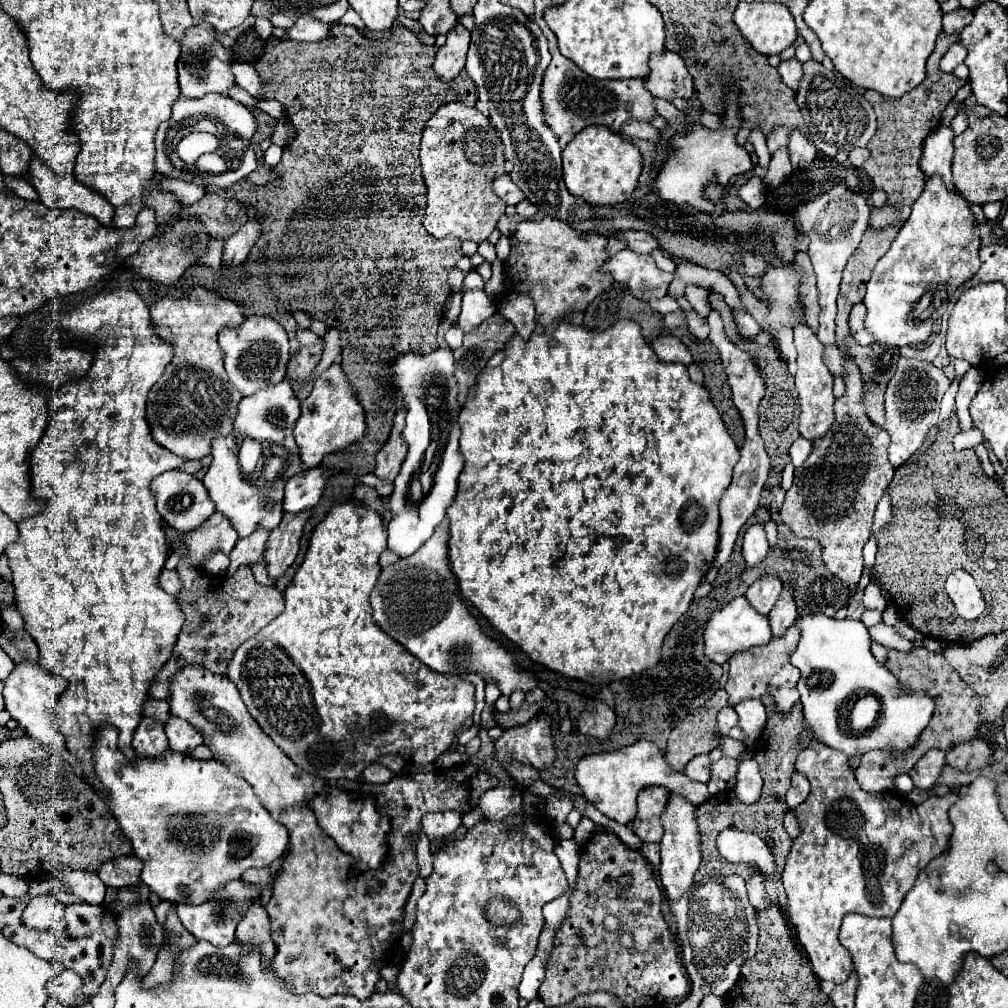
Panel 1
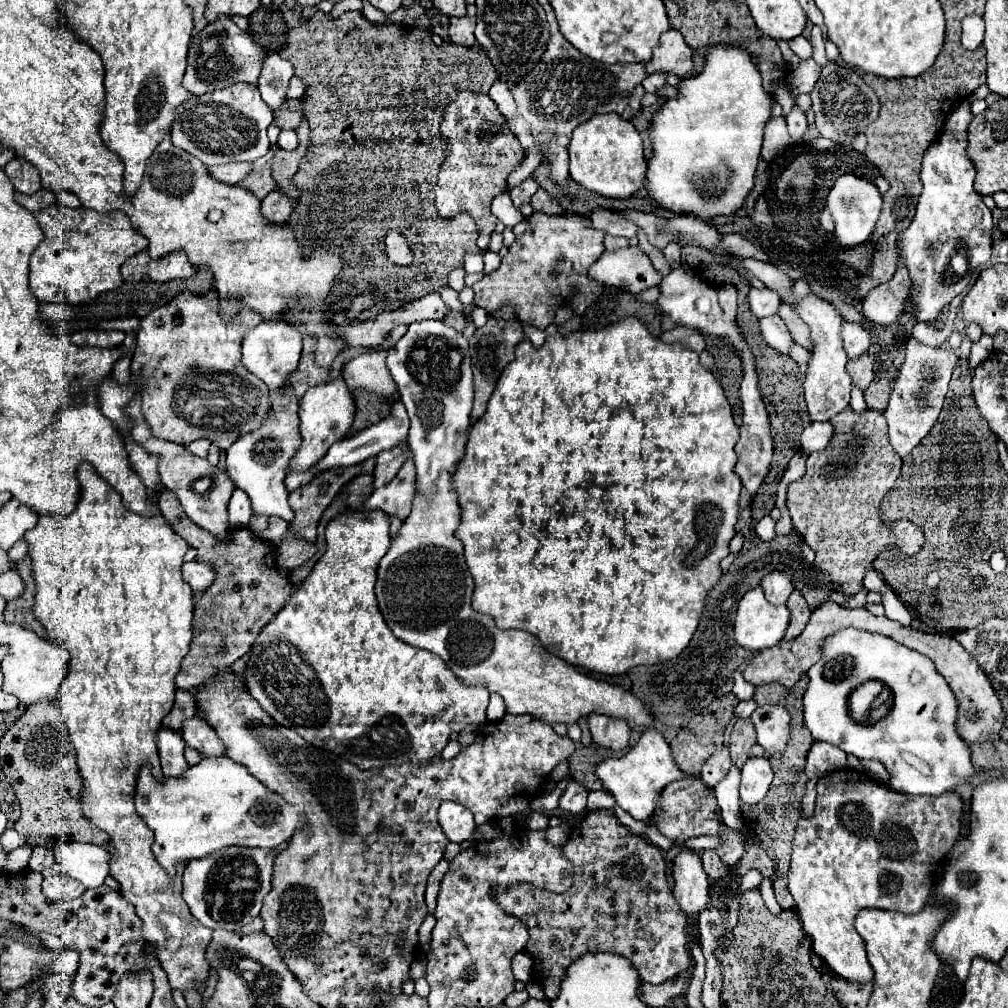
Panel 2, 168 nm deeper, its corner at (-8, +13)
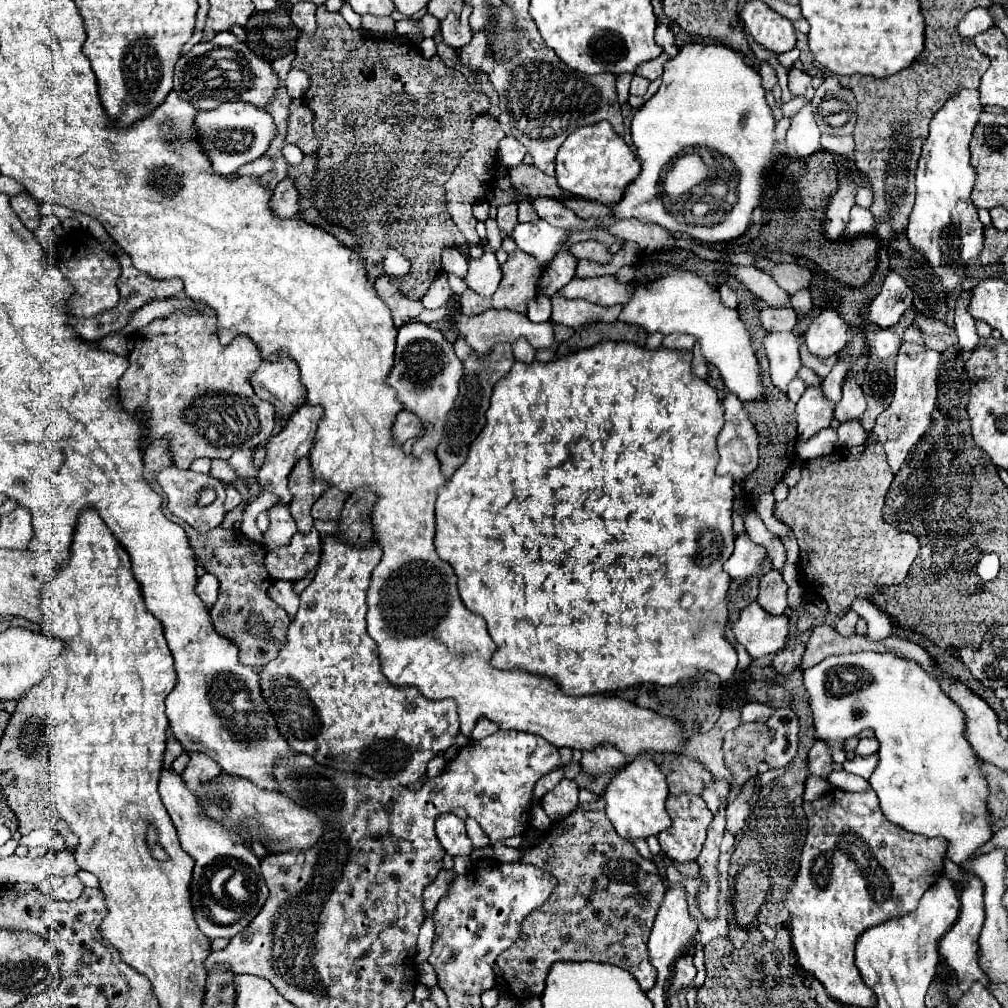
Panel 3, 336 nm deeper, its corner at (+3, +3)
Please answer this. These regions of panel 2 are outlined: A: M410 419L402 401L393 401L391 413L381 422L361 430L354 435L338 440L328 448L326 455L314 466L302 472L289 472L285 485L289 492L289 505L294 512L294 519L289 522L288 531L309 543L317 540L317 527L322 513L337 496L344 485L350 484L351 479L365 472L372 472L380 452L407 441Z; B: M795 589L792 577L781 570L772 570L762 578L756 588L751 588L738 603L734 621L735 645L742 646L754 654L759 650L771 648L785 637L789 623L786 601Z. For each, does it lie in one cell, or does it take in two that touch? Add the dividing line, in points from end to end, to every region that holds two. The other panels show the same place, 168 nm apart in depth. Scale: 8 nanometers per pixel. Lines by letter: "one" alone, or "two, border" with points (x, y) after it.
A: two, border (373, 457), (349, 466), (331, 467), (318, 473), (306, 485), (289, 493)
B: two, border (759, 584), (763, 594), (770, 602), (784, 605)

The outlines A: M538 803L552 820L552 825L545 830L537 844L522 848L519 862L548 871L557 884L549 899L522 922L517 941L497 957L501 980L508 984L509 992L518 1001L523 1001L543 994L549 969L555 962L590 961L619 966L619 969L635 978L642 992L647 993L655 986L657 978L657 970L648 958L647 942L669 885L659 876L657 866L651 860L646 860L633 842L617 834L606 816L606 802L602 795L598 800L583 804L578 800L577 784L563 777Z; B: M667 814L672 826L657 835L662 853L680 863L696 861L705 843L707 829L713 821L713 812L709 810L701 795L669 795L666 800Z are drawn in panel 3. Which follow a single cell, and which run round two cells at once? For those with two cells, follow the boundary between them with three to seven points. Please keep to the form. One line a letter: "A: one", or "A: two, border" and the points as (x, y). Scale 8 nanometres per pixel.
A: two, border (578, 801), (566, 816), (552, 823)
B: one

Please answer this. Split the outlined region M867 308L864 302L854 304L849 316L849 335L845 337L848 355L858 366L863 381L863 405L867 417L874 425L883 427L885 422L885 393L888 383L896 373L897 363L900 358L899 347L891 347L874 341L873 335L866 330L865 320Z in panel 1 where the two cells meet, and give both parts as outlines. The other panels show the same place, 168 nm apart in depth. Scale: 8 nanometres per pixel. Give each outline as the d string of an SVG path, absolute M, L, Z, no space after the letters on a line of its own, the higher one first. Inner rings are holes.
M864 302L854 304L849 316L849 334L859 345L872 345L875 343L873 335L866 330L865 320L867 316L867 308Z
M850 334L845 337L845 343L848 355L858 366L863 381L863 405L867 417L874 425L883 427L885 422L885 393L890 379L896 373L897 363L900 358L899 347L891 347L877 342L872 343L872 345L859 345Z

